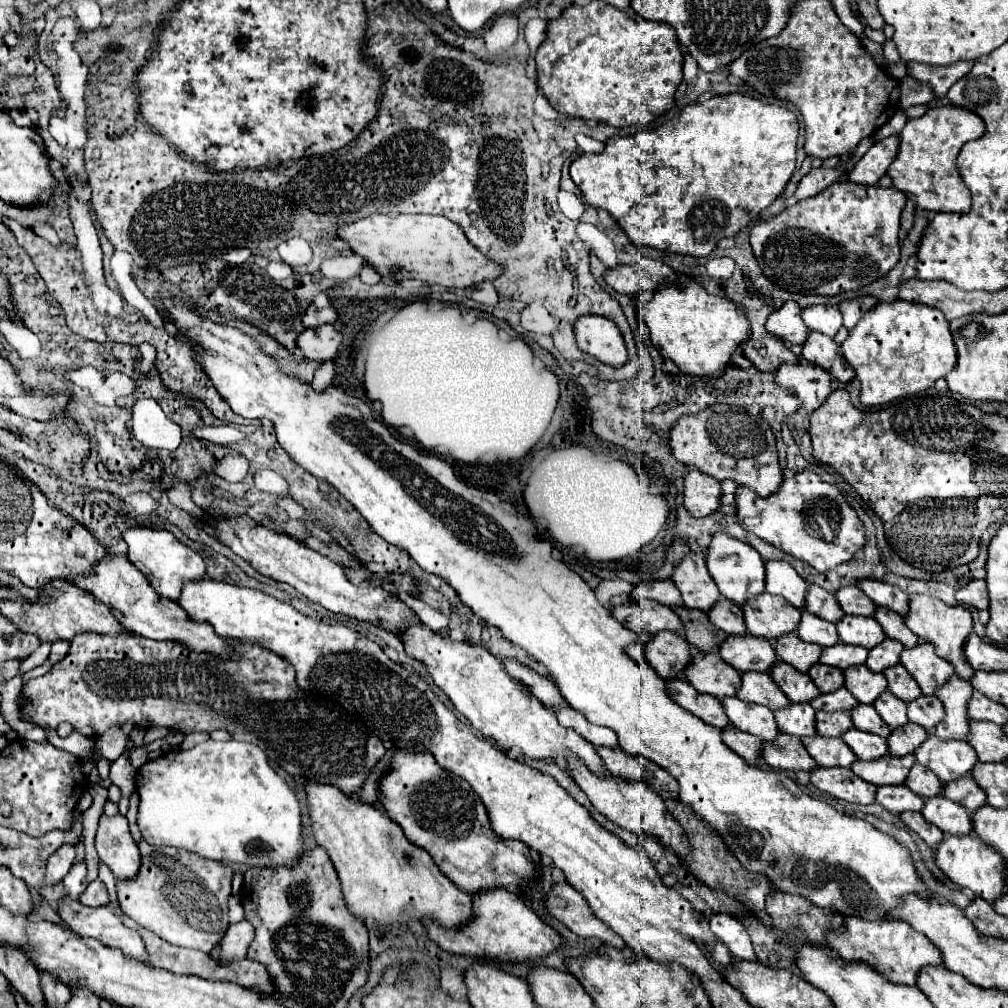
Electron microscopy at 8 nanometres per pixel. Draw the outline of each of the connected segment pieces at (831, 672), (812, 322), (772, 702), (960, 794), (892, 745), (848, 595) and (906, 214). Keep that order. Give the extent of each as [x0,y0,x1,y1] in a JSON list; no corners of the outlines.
[[807,663,845,693],[803,305,843,337],[737,673,789,711],[943,777,987,813],[887,723,927,757],[835,585,877,617],[901,201,915,231]]

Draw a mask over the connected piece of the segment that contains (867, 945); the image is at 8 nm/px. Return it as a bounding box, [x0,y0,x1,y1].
[827,917,943,987]

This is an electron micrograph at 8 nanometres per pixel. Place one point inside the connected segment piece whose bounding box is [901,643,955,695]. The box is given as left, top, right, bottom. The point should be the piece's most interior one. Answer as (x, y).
(930, 671)

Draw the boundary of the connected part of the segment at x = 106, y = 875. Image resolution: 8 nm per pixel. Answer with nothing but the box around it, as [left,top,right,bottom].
[57,863,149,963]

